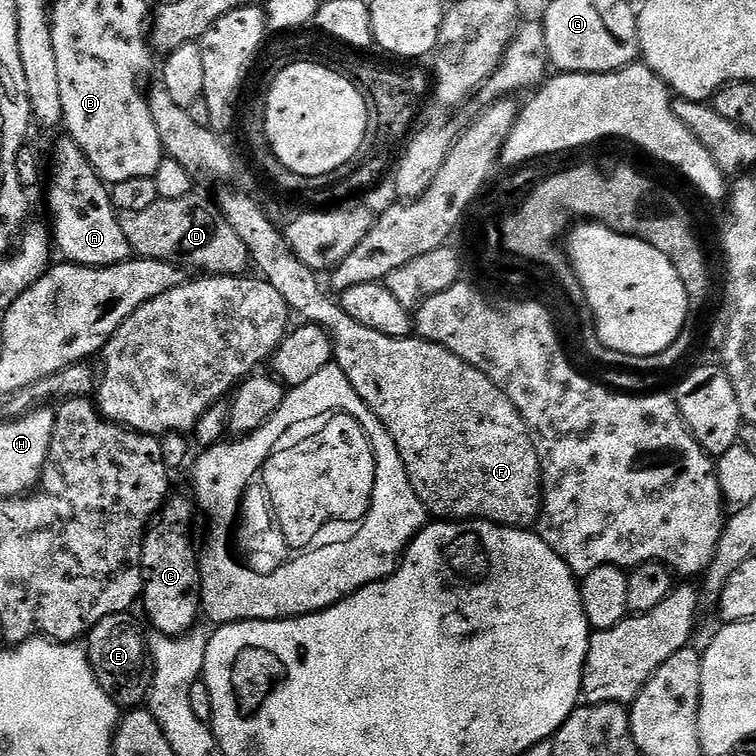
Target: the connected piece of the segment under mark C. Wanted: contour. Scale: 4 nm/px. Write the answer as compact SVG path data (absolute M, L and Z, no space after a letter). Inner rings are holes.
M187 495L176 496L164 501L164 507L156 513L156 517L148 523L148 530L144 533L144 550L142 552L141 568L144 570L144 591L142 593L142 605L144 604L144 612L148 615L148 620L153 624L155 631L161 636L183 636L186 632L191 632L193 628L197 627L198 621L202 616L202 601L200 599L200 556L198 555L198 548L192 545L192 508L194 512L194 504Z

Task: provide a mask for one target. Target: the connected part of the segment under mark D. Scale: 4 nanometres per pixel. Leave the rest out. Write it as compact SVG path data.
M199 194L158 199L147 210L123 213L119 221L133 253L145 260L161 260L217 276L244 276L250 268L246 242L234 234L234 226L230 226L219 207Z

